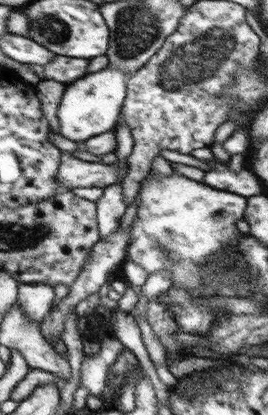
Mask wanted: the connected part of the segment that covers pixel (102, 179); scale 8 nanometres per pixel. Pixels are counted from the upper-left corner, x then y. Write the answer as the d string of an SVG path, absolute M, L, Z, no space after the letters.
M68 152L61 153L61 161L55 179L60 187L72 188L103 188L117 181L118 162L104 164L82 161Z

